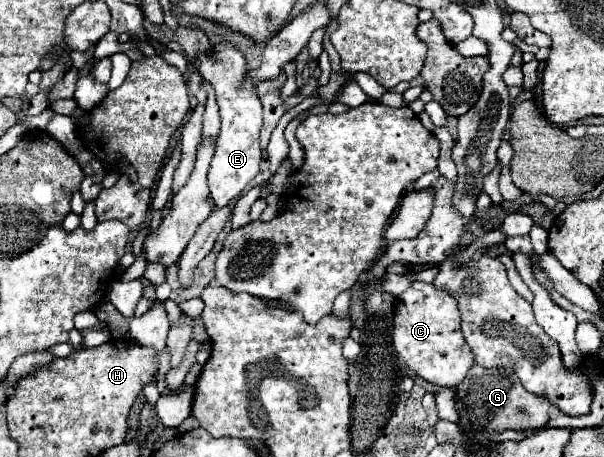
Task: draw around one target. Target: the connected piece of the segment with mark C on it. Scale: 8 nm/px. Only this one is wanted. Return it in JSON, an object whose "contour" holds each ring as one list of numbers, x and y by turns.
{"contour":[[412,282,412,286,398,296,392,342,406,366,436,386,458,388,474,366,474,354,460,334,460,314,454,298,426,282]]}

